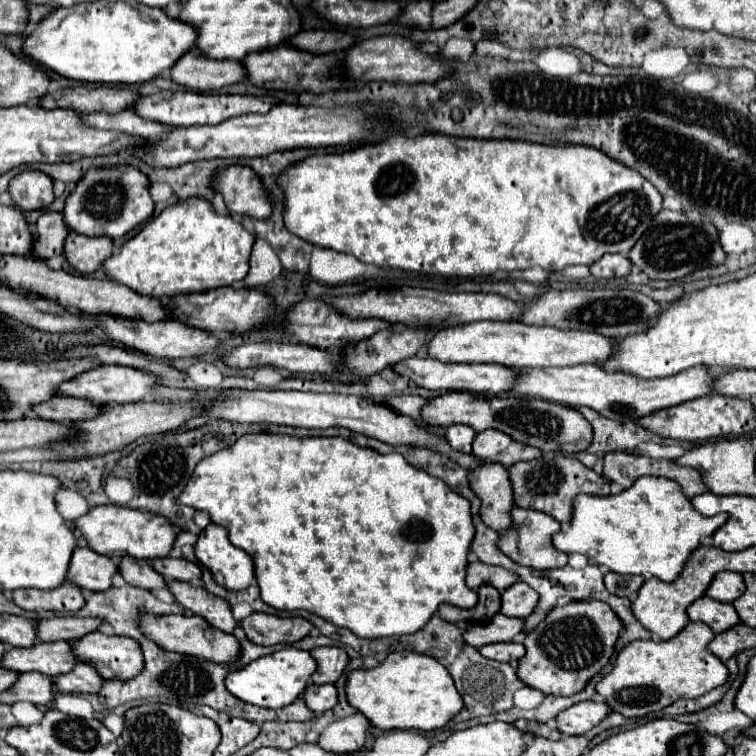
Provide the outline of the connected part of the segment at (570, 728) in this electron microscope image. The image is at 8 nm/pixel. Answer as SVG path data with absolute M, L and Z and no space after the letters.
M578 702L556 718L556 728L566 736L578 736L588 732L592 726L602 722L610 714L610 708L604 702Z

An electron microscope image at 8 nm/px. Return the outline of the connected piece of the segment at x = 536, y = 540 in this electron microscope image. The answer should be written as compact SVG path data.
M516 508L512 512L512 522L514 522L514 526L506 532L500 532L500 538L498 538L498 550L502 554L506 554L514 562L518 562L522 566L530 566L534 570L550 570L550 568L566 566L568 556L564 552L554 550L554 546L550 544L552 534L560 530L560 522L554 522L554 518L550 518L546 514L538 514L534 510L522 510L522 508Z

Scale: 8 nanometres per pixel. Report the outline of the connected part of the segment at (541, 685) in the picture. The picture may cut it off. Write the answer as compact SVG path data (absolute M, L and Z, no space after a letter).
M568 602L566 606L554 606L550 614L532 630L526 634L524 646L526 654L518 660L518 678L534 690L540 690L544 694L554 694L554 696L572 696L574 692L582 690L586 682L598 674L610 660L614 652L614 644L618 640L622 624L618 622L618 616L606 606L604 602Z

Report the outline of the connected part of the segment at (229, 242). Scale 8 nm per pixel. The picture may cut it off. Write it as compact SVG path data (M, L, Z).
M194 196L162 210L162 214L144 224L134 238L130 238L120 252L104 262L104 272L148 296L176 296L190 292L204 292L220 286L232 286L248 274L248 260L256 236L246 232L232 216L218 214L212 204Z

